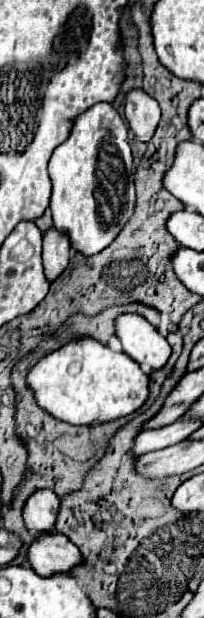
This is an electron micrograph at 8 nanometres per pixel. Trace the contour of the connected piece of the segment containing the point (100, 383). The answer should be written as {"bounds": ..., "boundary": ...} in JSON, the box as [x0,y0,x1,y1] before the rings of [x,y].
{"bounds":[27,337,149,425],"boundary":[[[85,337],[43,357],[27,375],[39,407],[71,425],[95,425],[135,413],[149,397],[149,375],[131,357]]]}

